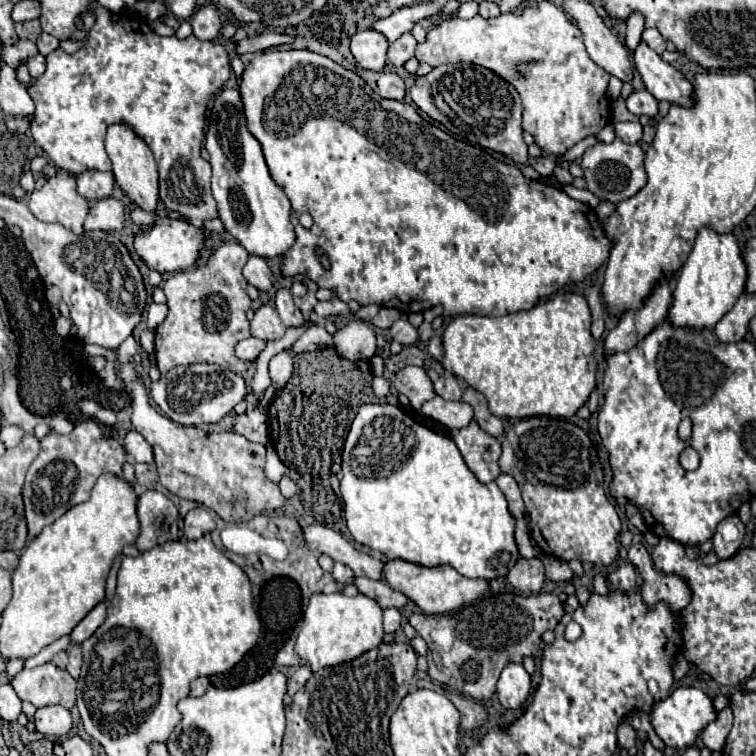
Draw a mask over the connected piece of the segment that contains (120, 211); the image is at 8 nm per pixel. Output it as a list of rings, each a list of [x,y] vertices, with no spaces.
[[[106,197],[106,199],[100,199],[96,201],[86,219],[84,219],[84,229],[86,231],[92,231],[92,229],[100,229],[100,231],[118,231],[122,229],[122,223],[124,223],[124,205],[118,201],[118,199],[112,199],[112,197]]]

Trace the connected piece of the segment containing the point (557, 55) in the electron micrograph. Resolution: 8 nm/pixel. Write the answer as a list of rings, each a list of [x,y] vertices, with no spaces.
[[[550,1],[526,5],[522,15],[506,13],[496,19],[484,19],[476,15],[474,19],[444,19],[440,25],[432,27],[426,35],[426,43],[416,49],[416,59],[428,63],[430,67],[440,67],[448,63],[472,63],[490,69],[504,81],[516,87],[522,97],[522,129],[534,137],[534,143],[544,151],[544,155],[564,155],[578,141],[590,135],[598,135],[610,123],[610,101],[606,97],[606,87],[610,75],[592,63],[584,47],[584,37],[580,27],[568,19],[564,9],[554,7]]]

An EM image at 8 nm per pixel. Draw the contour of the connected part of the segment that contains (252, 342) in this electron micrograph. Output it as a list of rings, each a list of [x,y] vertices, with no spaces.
[[[248,337],[236,345],[236,355],[244,361],[254,361],[262,353],[264,347],[266,347],[266,341],[256,339],[256,337]]]

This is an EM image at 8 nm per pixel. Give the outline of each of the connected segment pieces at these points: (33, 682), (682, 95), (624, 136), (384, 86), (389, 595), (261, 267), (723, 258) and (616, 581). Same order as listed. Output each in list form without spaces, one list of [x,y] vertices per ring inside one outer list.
[[[44,663],[34,669],[22,669],[10,681],[10,685],[22,701],[30,701],[34,707],[74,707],[76,681],[68,675],[66,669],[60,669],[52,663]]]
[[[644,41],[638,43],[634,55],[636,71],[640,73],[646,89],[658,99],[690,107],[692,105],[692,83],[658,53],[654,53]]]
[[[612,123],[614,133],[624,143],[638,143],[642,139],[642,125],[640,123]]]
[[[382,73],[378,79],[378,95],[384,99],[404,101],[404,81],[396,73]]]
[[[356,577],[354,585],[362,595],[372,597],[374,601],[378,601],[382,609],[388,609],[388,607],[402,609],[408,601],[408,597],[404,593],[394,591],[386,581],[372,581],[368,577]]]
[[[250,255],[248,263],[244,265],[244,277],[250,285],[254,285],[260,291],[268,291],[274,285],[272,269],[268,267],[268,261],[260,255]]]
[[[710,227],[698,231],[694,249],[680,269],[674,287],[674,303],[668,311],[668,319],[676,327],[706,327],[712,329],[744,293],[748,281],[748,269],[742,255],[742,245],[734,233],[718,233]]]
[[[622,561],[618,565],[618,569],[608,575],[608,581],[612,587],[616,587],[620,591],[632,591],[632,589],[636,589],[636,583],[638,583],[636,567],[630,561]]]

